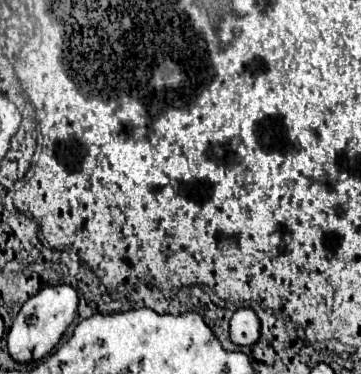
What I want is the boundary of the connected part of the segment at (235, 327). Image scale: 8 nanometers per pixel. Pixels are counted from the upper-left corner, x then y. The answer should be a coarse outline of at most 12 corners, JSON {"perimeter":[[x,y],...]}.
{"perimeter":[[252,308],[236,310],[230,338],[252,346],[260,338],[260,318]]}

